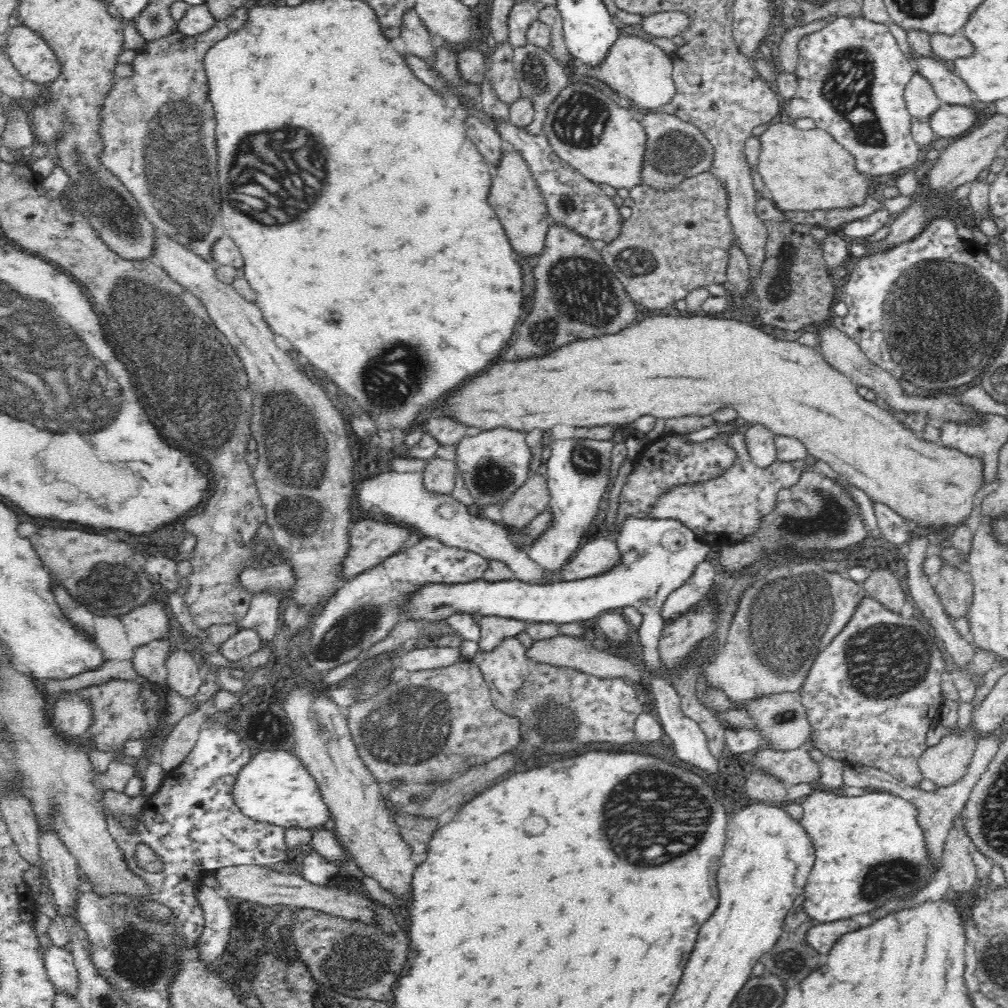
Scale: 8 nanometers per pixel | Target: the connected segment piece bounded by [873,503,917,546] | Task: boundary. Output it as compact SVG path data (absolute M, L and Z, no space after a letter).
M880 503L873 504L876 519L882 533L882 538L891 544L904 546L907 541L913 538L917 529L912 522L907 522L887 506Z

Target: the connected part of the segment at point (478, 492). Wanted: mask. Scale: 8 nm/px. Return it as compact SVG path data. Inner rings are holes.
M491 428L478 432L476 436L463 436L456 444L455 463L457 464L460 474L463 476L464 485L470 491L474 501L482 501L482 509L484 506L492 502L503 503L504 499L509 497L529 476L529 465L531 460L531 452L528 452L528 446L524 442L526 434L522 432L514 432L510 428Z

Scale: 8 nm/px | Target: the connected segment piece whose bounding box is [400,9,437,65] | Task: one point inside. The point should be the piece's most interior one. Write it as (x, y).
(419, 43)

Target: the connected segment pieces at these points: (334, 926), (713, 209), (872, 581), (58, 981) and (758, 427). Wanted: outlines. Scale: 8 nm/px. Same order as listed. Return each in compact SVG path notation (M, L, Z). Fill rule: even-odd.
M374 900L375 921L348 919L313 908L293 909L292 937L312 977L351 998L392 1000L392 984L400 976L408 938L392 908Z
M710 171L699 173L668 193L654 192L654 189L644 185L630 189L630 198L635 202L632 214L623 221L618 238L599 251L607 270L622 283L625 294L634 303L638 302L650 310L674 305L694 289L727 282L727 250L729 244L736 241L727 217L727 196L724 187Z
M874 570L862 586L868 597L876 599L888 610L900 614L906 602L906 595L901 588L900 580L894 574L886 570Z
M52 945L44 949L44 962L47 975L57 992L76 998L79 980L72 953L67 952L64 947Z
M753 423L751 428L743 430L746 450L750 460L757 467L767 467L776 462L775 434L763 424Z

